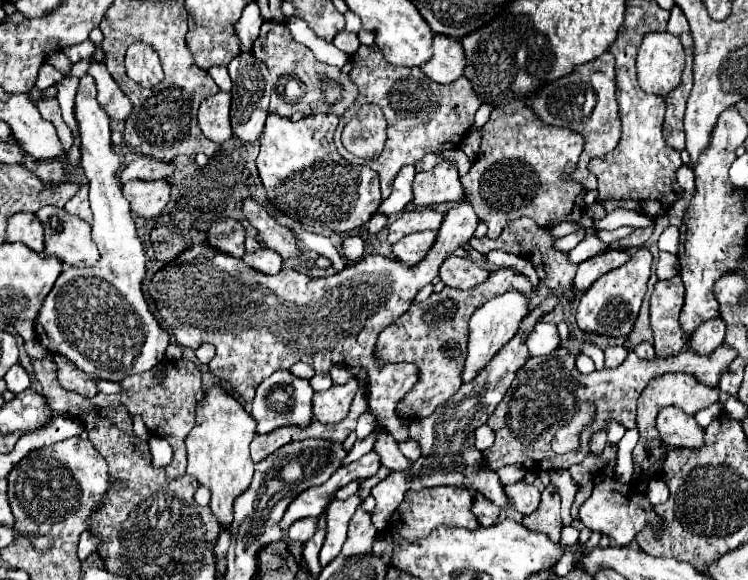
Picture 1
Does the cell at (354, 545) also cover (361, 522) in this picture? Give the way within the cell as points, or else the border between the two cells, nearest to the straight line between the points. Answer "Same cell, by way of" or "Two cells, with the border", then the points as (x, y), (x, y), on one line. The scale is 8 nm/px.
Same cell, by way of (355, 534)

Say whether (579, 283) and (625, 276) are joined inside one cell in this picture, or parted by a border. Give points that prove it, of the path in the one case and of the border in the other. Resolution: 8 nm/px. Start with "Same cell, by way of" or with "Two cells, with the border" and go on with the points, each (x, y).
Two cells, with the border (582, 295), (603, 274), (608, 274), (611, 270), (620, 268), (630, 257)

